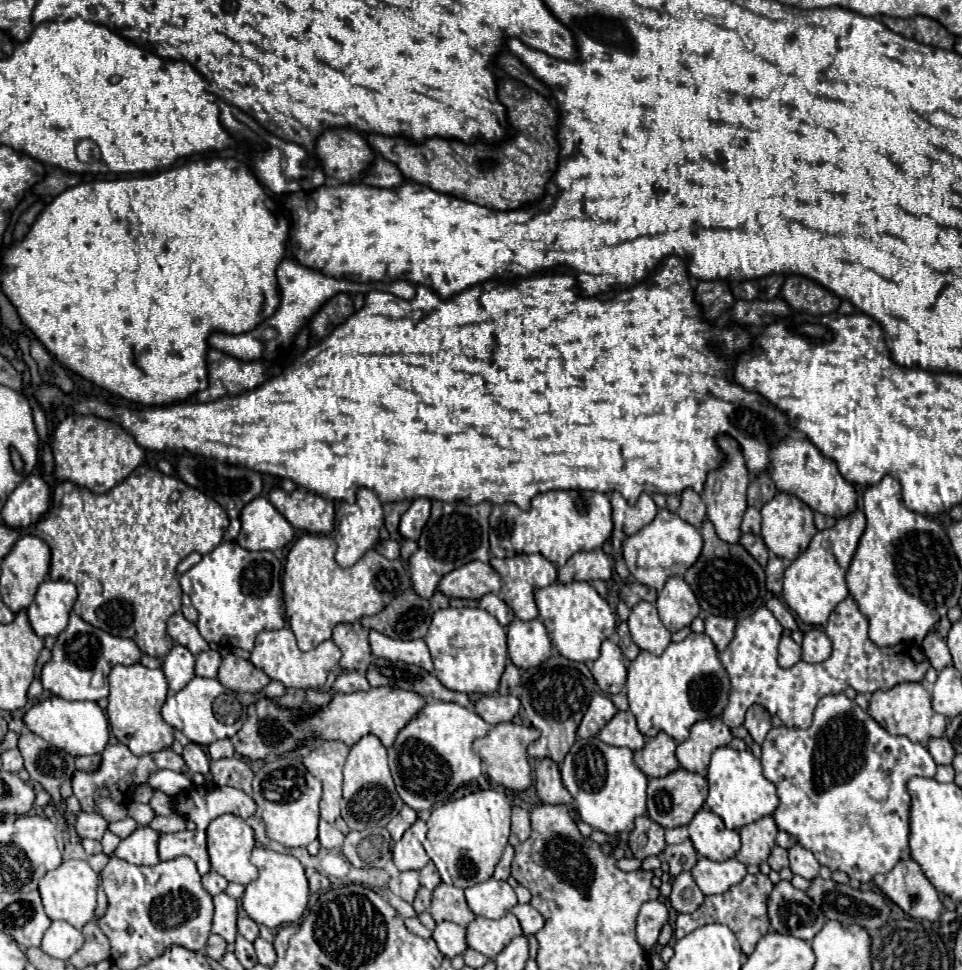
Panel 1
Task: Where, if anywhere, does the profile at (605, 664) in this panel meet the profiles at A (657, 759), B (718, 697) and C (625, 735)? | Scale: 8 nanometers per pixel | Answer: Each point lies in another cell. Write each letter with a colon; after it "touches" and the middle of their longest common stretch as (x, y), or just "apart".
A: apart
B: touches (625, 675)
C: apart

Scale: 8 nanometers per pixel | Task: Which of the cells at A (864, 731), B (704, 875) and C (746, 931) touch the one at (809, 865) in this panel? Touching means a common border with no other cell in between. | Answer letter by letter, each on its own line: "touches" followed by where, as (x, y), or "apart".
A: touches (811, 853)
B: apart
C: apart

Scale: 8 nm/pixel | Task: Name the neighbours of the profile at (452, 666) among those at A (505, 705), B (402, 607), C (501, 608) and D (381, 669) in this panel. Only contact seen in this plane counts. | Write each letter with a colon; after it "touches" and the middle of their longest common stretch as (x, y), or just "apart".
A: touches (487, 693)
B: touches (431, 619)
C: touches (493, 616)
D: touches (442, 682)

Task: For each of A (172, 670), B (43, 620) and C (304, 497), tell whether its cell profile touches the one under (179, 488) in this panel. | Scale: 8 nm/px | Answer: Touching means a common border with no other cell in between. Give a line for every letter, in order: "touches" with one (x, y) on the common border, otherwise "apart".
A: touches (168, 652)
B: touches (69, 582)
C: apart

